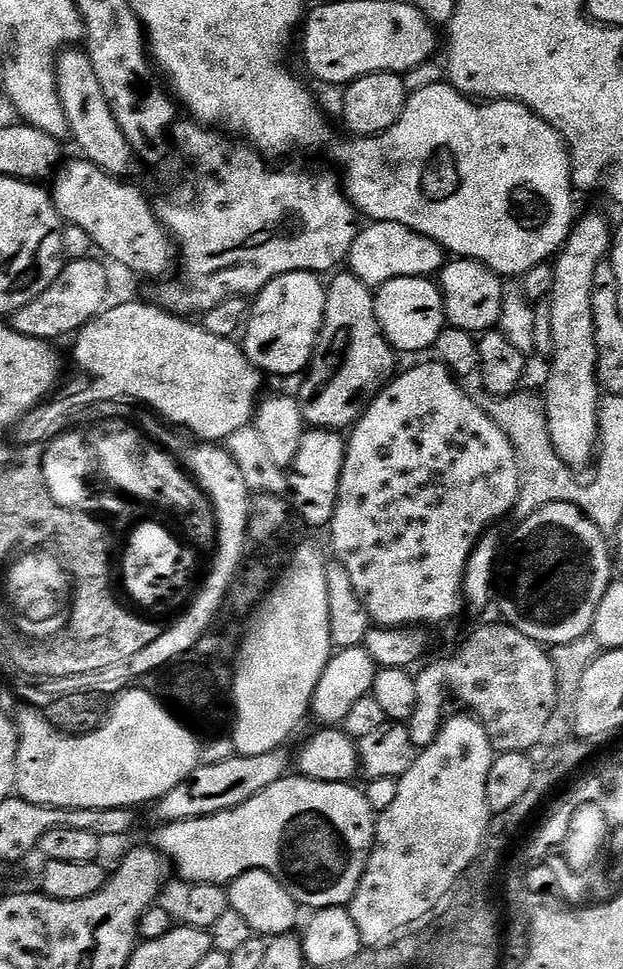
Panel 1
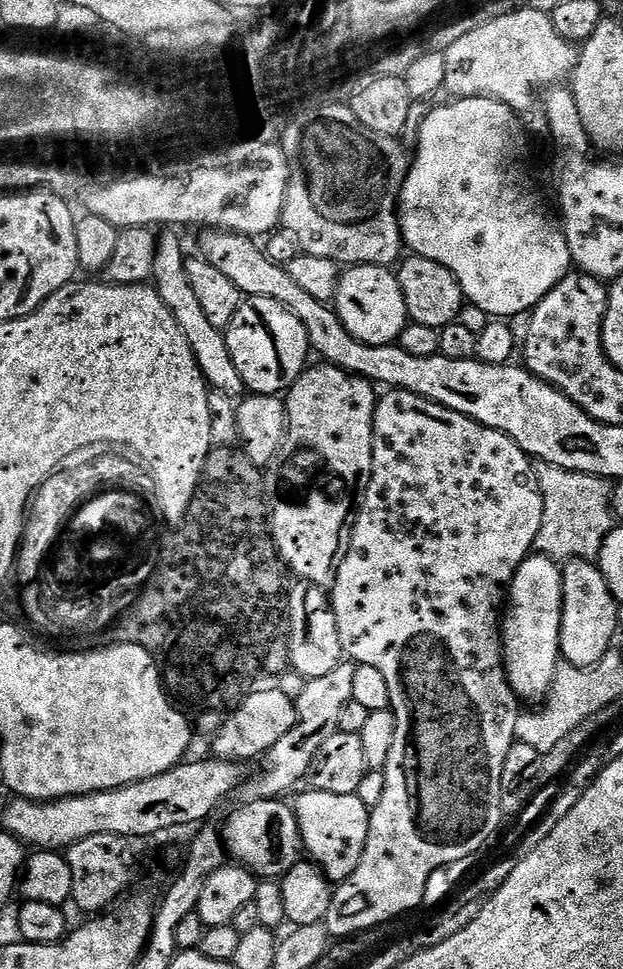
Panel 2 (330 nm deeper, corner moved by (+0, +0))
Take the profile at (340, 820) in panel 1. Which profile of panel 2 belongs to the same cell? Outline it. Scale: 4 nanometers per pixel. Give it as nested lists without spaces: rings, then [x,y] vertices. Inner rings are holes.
[[[304,790],[294,800],[296,821],[300,827],[300,843],[313,861],[324,869],[329,881],[339,882],[350,878],[364,853],[368,837],[368,817],[370,810],[364,803],[350,794],[326,794]]]

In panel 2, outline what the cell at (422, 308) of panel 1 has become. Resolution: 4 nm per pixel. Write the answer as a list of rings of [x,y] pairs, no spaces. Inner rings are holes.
[[[358,264],[347,269],[348,272],[339,277],[336,282],[336,295],[334,307],[342,326],[350,330],[354,338],[358,338],[364,344],[370,346],[386,346],[397,343],[402,330],[410,322],[406,310],[406,298],[402,298],[402,286],[400,285],[397,273],[379,264]]]

